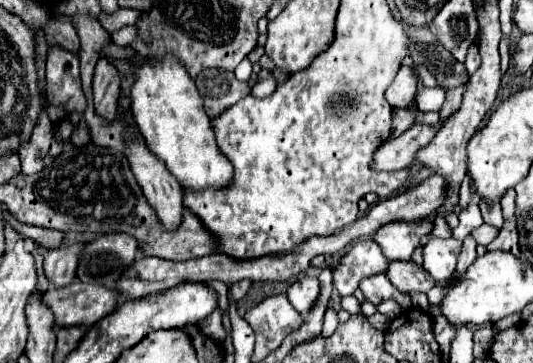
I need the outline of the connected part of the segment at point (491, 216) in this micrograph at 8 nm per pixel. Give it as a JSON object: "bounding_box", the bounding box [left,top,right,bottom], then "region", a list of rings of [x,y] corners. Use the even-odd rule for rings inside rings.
{"bounding_box":[480,201,502,227],"region":[[[480,201],[480,209],[482,209],[482,217],[484,217],[484,223],[488,225],[494,225],[494,227],[502,227],[502,211],[500,211],[500,203],[492,203],[492,205],[486,205],[484,201]]]}

